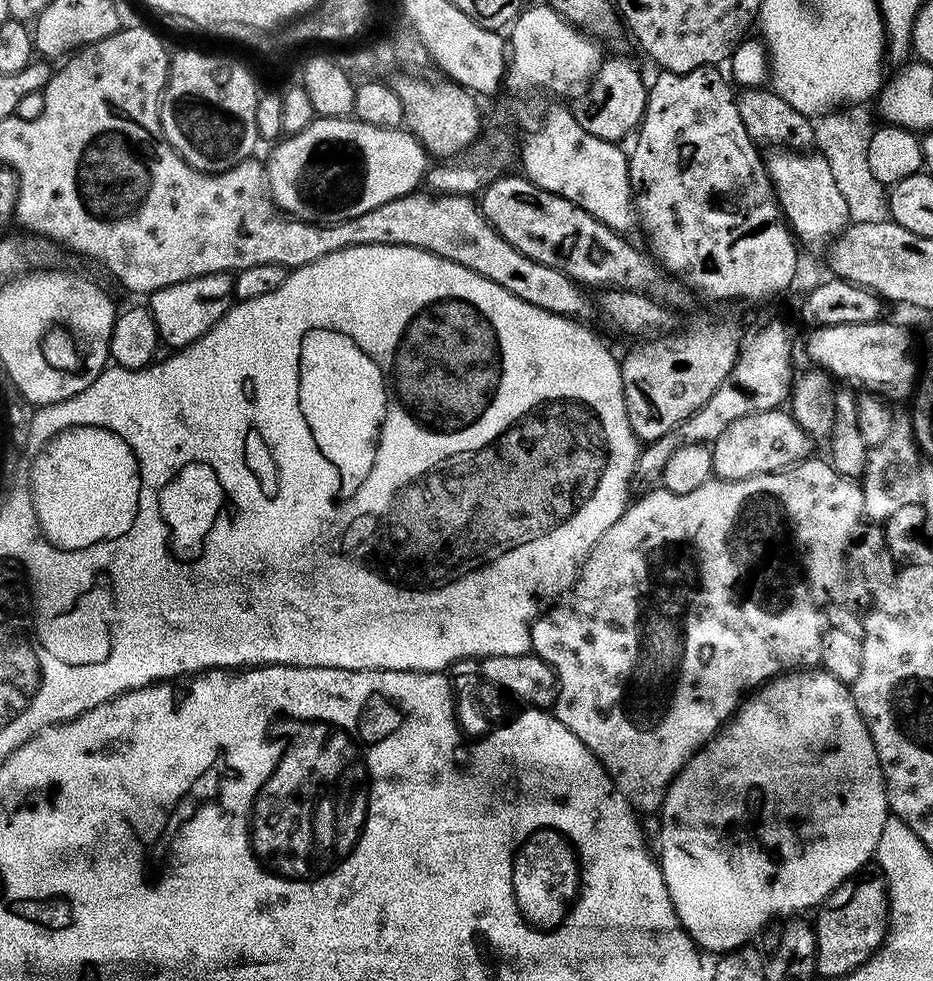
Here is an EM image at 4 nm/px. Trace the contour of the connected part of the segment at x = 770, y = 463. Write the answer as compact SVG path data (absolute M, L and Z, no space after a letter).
M775 408L758 414L746 414L738 418L738 422L730 422L730 426L722 430L720 437L711 441L712 470L721 480L741 480L747 476L760 476L764 472L779 472L781 468L809 459L813 455L812 444L813 437L802 430L791 411Z

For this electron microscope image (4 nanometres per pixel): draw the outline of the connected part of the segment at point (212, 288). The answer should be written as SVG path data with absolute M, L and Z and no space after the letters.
M207 272L205 276L190 278L151 293L146 306L152 311L161 341L169 344L169 349L179 350L205 336L224 317L226 304L223 304L223 300L233 295L233 279L231 272Z

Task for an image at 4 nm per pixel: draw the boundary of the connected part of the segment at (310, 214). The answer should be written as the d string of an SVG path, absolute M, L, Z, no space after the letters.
M316 116L305 128L288 136L268 156L266 187L279 211L298 220L329 224L354 218L407 192L419 189L430 167L425 148L403 127L379 128L347 116Z

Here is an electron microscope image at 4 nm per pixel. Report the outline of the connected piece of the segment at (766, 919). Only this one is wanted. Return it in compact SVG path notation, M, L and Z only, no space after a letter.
M793 670L785 672L763 684L755 689L741 703L740 707L736 709L731 720L725 723L724 727L700 749L685 764L684 769L673 778L672 784L669 786L667 792L664 793L664 803L659 809L658 817L660 816L660 852L658 848L658 859L660 861L660 873L664 875L666 882L666 890L668 897L672 899L672 909L675 910L676 916L680 919L680 926L692 938L693 944L697 949L703 950L705 953L716 952L715 954L723 954L725 952L733 952L735 948L745 947L749 943L748 940L751 936L756 936L764 927L767 926L771 920L776 920L779 916L783 918L792 918L797 914L804 914L807 908L811 910L819 909L820 905L831 892L838 886L842 886L842 882L846 882L851 876L857 875L861 871L860 868L872 855L876 852L876 847L880 844L880 839L884 836L884 827L887 826L888 820L890 821L890 809L888 807L888 796L884 793L884 776L880 773L880 763L878 762L878 754L874 750L874 742L870 738L870 734L866 730L866 726L862 722L862 718L856 709L856 703L852 700L852 693L849 685L840 681L825 670Z

